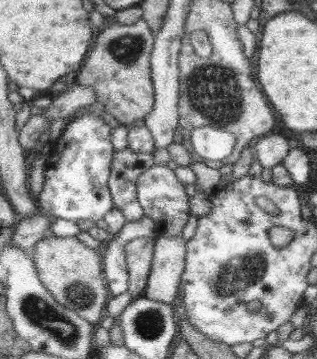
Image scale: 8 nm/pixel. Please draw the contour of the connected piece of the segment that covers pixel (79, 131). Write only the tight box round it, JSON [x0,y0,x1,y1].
[37,113,116,222]

